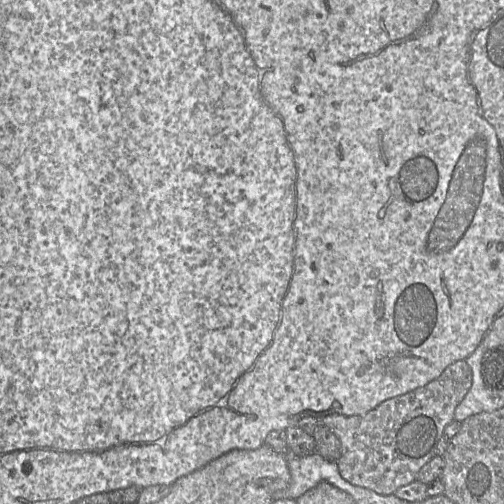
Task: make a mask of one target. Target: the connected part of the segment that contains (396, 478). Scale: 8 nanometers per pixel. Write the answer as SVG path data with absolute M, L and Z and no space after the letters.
M459 360L447 366L438 378L425 386L385 400L366 414L332 414L320 418L320 423L331 430L341 442L341 456L337 461L340 475L352 485L373 490L381 495L391 495L398 488L415 481L420 469L436 456L443 431L455 420L455 409L471 386L472 369L465 360Z

